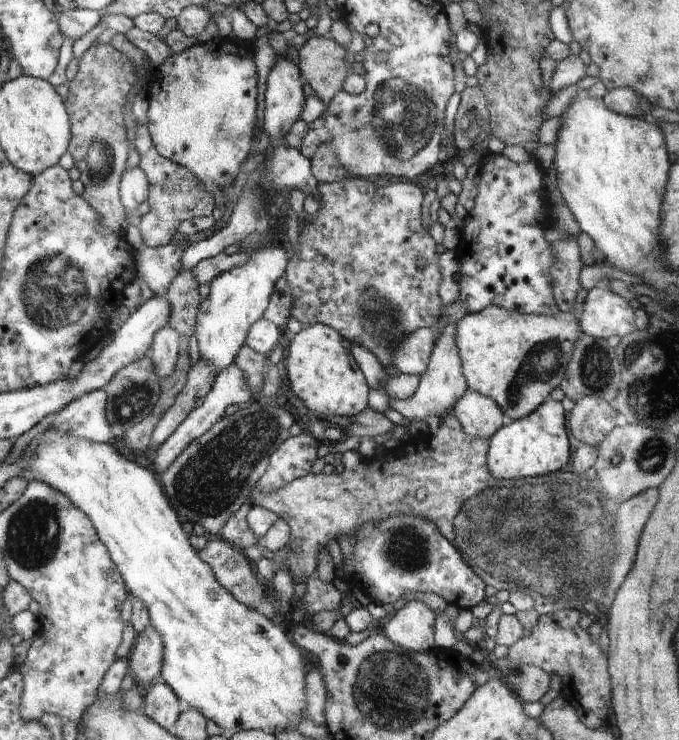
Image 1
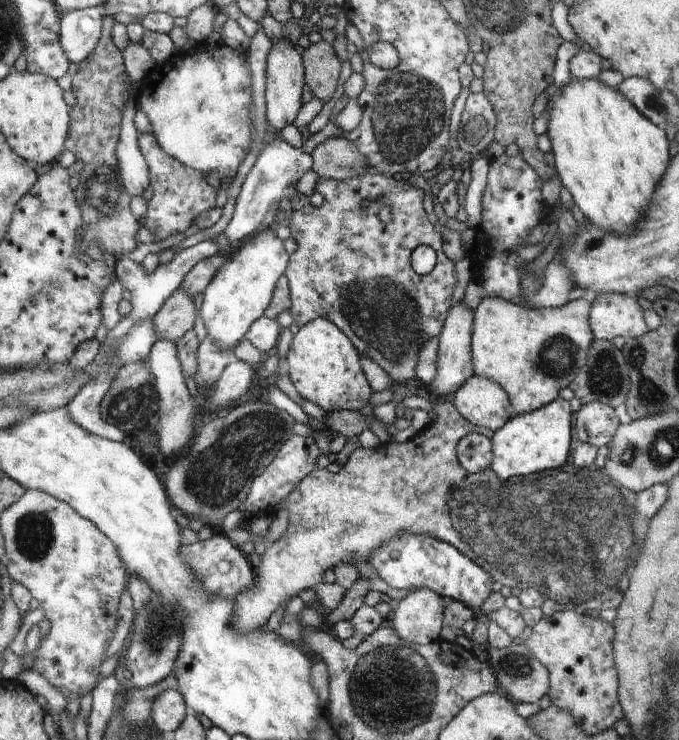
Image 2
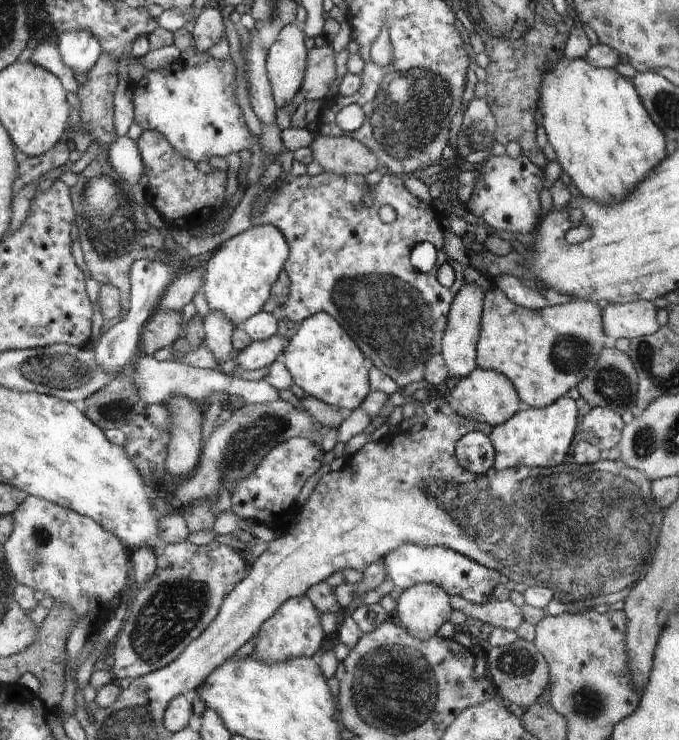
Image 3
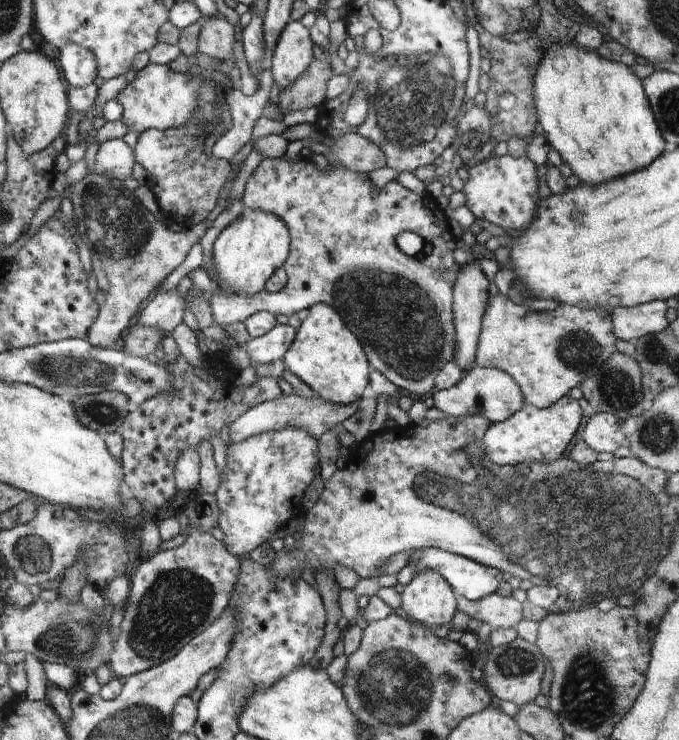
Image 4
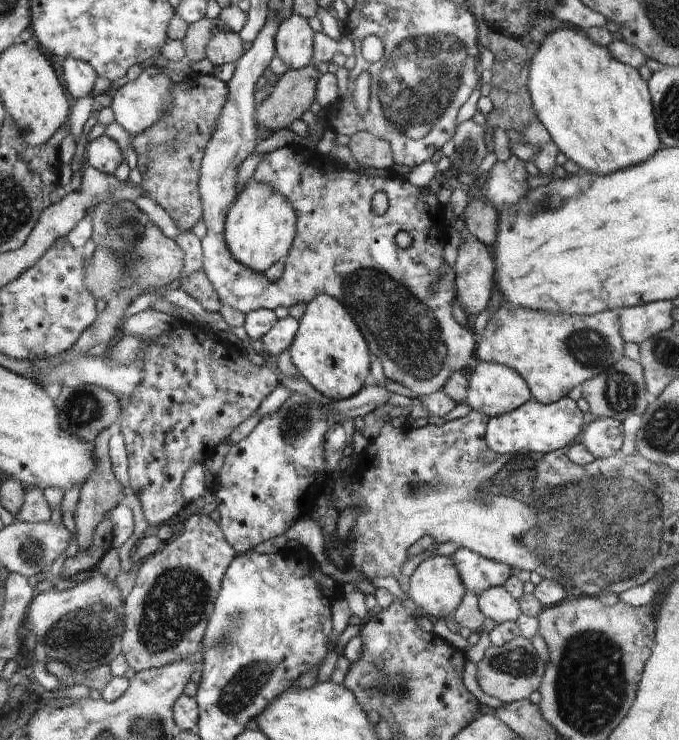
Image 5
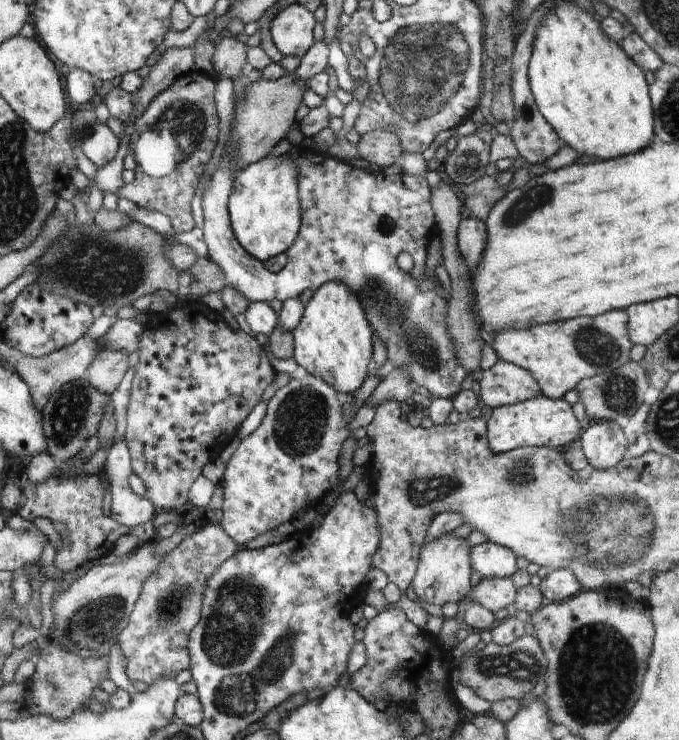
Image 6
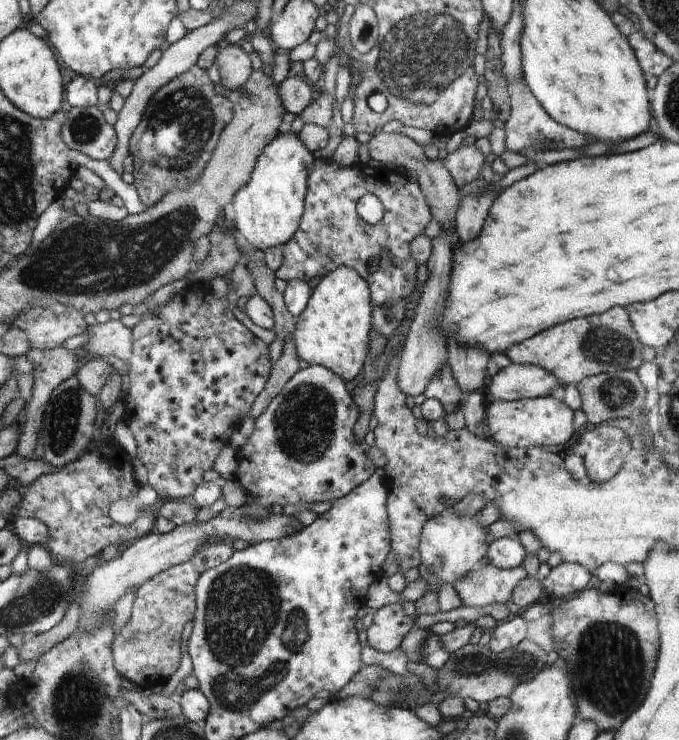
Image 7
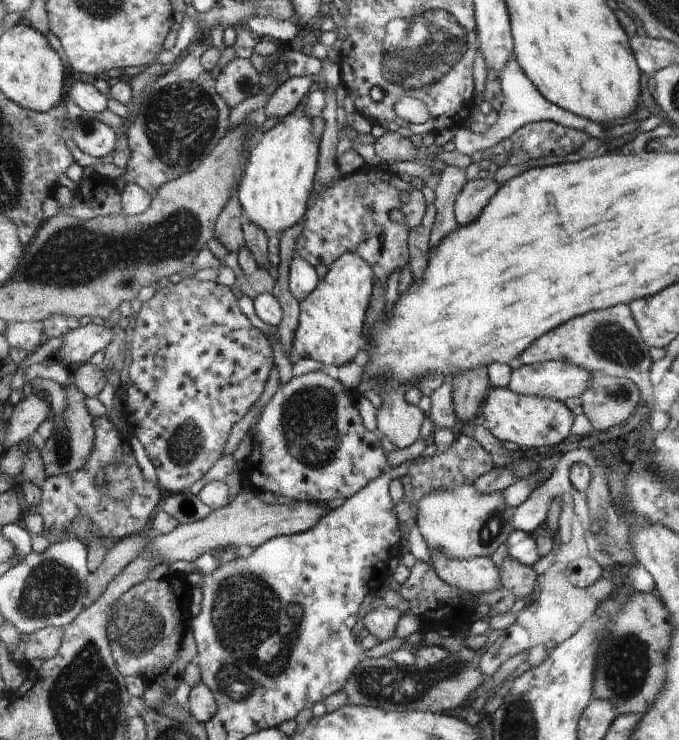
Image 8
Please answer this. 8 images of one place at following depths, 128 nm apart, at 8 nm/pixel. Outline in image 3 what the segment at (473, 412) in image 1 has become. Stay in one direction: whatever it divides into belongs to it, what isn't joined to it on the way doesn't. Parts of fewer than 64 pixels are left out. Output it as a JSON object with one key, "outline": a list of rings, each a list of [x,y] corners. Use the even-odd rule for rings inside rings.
{"outline":[[[480,367],[474,369],[468,377],[452,382],[444,399],[464,418],[490,424],[492,427],[506,422],[523,407],[512,382],[504,374]]]}

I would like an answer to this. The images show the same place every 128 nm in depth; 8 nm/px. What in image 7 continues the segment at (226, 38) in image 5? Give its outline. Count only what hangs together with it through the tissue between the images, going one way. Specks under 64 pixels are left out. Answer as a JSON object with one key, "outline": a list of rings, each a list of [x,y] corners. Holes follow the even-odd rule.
{"outline":[[[240,42],[222,43],[218,47],[215,62],[220,69],[222,86],[226,91],[240,89],[253,75],[250,56],[241,48]]]}

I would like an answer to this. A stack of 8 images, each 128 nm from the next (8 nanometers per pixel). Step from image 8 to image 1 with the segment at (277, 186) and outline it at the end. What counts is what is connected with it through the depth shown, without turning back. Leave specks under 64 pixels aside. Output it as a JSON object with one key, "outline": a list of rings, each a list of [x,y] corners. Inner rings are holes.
{"outline":[[[260,244],[250,253],[250,262],[223,272],[209,284],[210,293],[201,301],[197,314],[199,353],[219,372],[237,360],[237,354],[248,340],[249,330],[260,321],[272,300],[273,290],[288,268],[285,250],[276,244]]]}

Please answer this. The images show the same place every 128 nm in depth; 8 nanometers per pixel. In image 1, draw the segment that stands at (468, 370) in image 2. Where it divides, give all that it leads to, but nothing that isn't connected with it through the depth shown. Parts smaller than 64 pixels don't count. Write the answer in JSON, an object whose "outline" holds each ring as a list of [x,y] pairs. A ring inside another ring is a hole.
{"outline":[[[448,323],[441,330],[440,336],[435,342],[428,368],[420,376],[420,383],[414,395],[407,399],[390,398],[390,406],[400,412],[408,421],[424,422],[428,416],[441,418],[444,414],[450,413],[450,410],[456,408],[457,402],[465,396],[466,392],[468,392],[468,382],[463,369],[461,348],[458,347],[458,326]]]}

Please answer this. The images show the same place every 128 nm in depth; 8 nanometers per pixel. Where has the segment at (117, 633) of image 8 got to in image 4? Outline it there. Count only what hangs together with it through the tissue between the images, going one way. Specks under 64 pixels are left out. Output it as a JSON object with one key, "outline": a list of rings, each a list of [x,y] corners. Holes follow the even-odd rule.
{"outline":[[[192,528],[180,546],[159,550],[148,559],[139,561],[140,566],[131,576],[132,584],[129,584],[130,591],[121,622],[121,632],[115,642],[113,657],[108,663],[117,678],[132,677],[169,661],[197,634],[204,633],[228,608],[236,578],[240,574],[240,562],[228,548],[224,548],[223,540],[216,539],[208,530],[200,528]]]}

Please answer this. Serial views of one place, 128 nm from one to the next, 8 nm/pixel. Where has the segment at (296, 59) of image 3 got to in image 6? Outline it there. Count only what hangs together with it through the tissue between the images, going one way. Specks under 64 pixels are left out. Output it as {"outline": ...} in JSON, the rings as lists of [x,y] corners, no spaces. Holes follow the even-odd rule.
{"outline":[[[297,2],[281,10],[273,18],[270,33],[282,56],[302,58],[314,44],[314,25],[312,12]]]}

